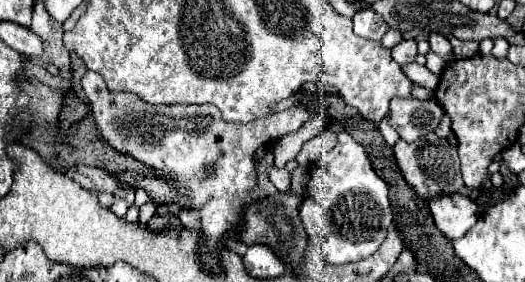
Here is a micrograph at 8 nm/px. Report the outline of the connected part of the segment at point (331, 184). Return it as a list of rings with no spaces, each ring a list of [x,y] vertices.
[[[339,133],[337,145],[323,155],[309,181],[309,193],[301,203],[301,221],[309,241],[321,247],[329,263],[341,265],[373,255],[385,241],[393,223],[387,183],[373,171],[361,143],[349,133]]]

